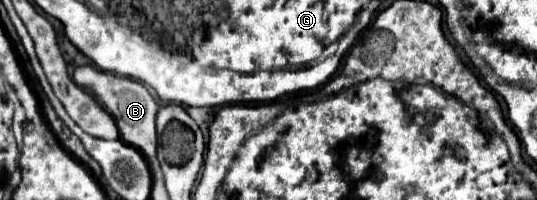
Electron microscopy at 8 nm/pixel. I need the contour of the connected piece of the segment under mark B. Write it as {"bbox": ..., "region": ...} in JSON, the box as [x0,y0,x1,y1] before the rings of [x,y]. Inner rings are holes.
{"bbox":[74,66,160,174],"region":[[[78,66],[74,72],[78,78],[78,86],[92,92],[98,98],[98,102],[102,103],[106,112],[114,118],[118,132],[120,132],[120,140],[138,148],[146,156],[150,172],[160,174],[160,164],[156,160],[156,112],[158,112],[158,104],[148,94],[148,90],[134,80],[128,80],[128,78],[122,78],[122,76],[116,76],[110,72],[102,72],[94,66]]]}

